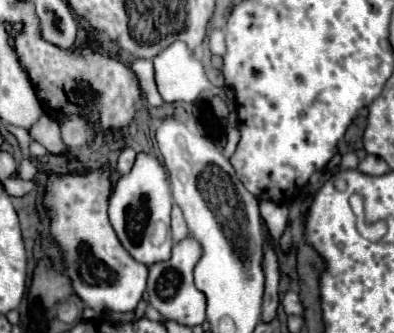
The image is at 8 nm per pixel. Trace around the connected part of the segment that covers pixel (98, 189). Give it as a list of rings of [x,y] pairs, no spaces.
[[[107,167],[101,169],[99,173],[73,173],[65,177],[51,175],[47,183],[45,207],[49,209],[49,215],[51,215],[51,235],[63,249],[63,263],[75,293],[85,301],[87,307],[91,307],[97,313],[103,313],[103,311],[125,313],[125,311],[133,311],[145,293],[147,267],[143,263],[137,263],[119,243],[107,219],[109,193],[111,193],[111,183],[109,183]]]

